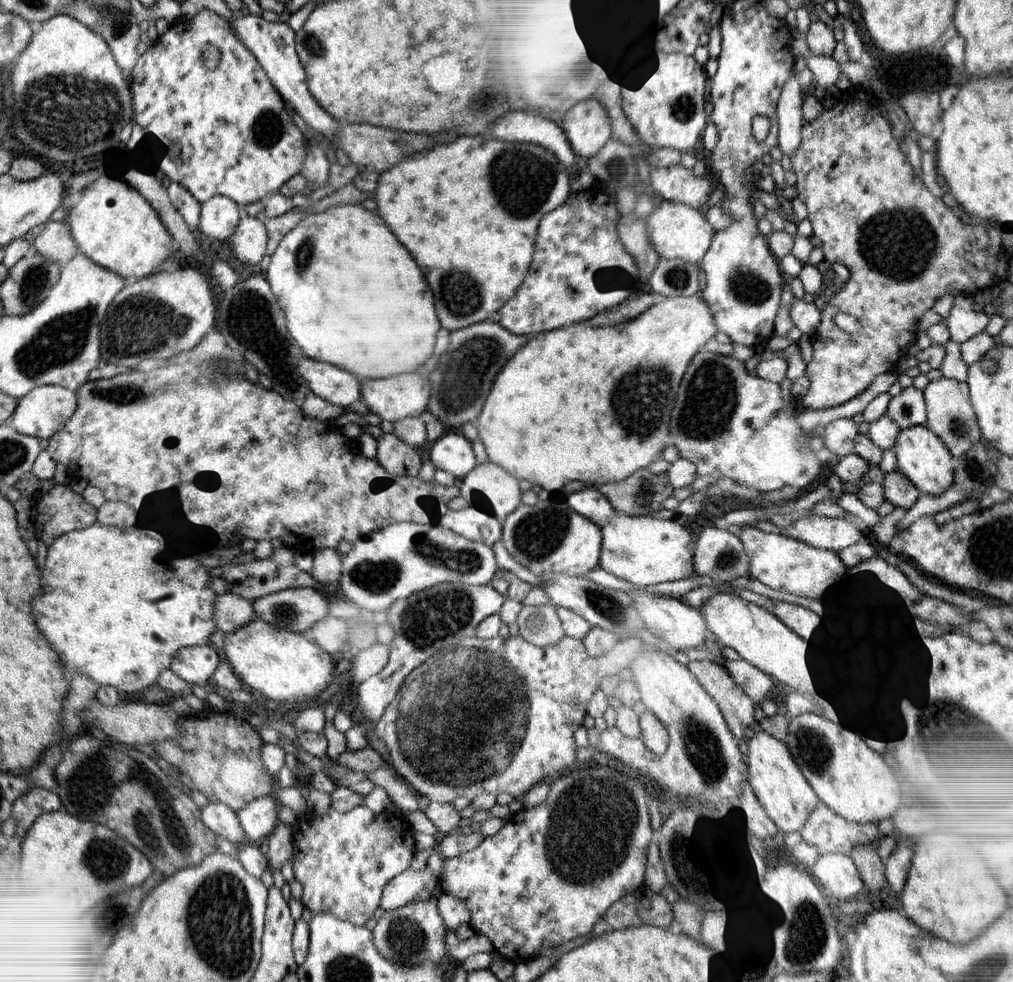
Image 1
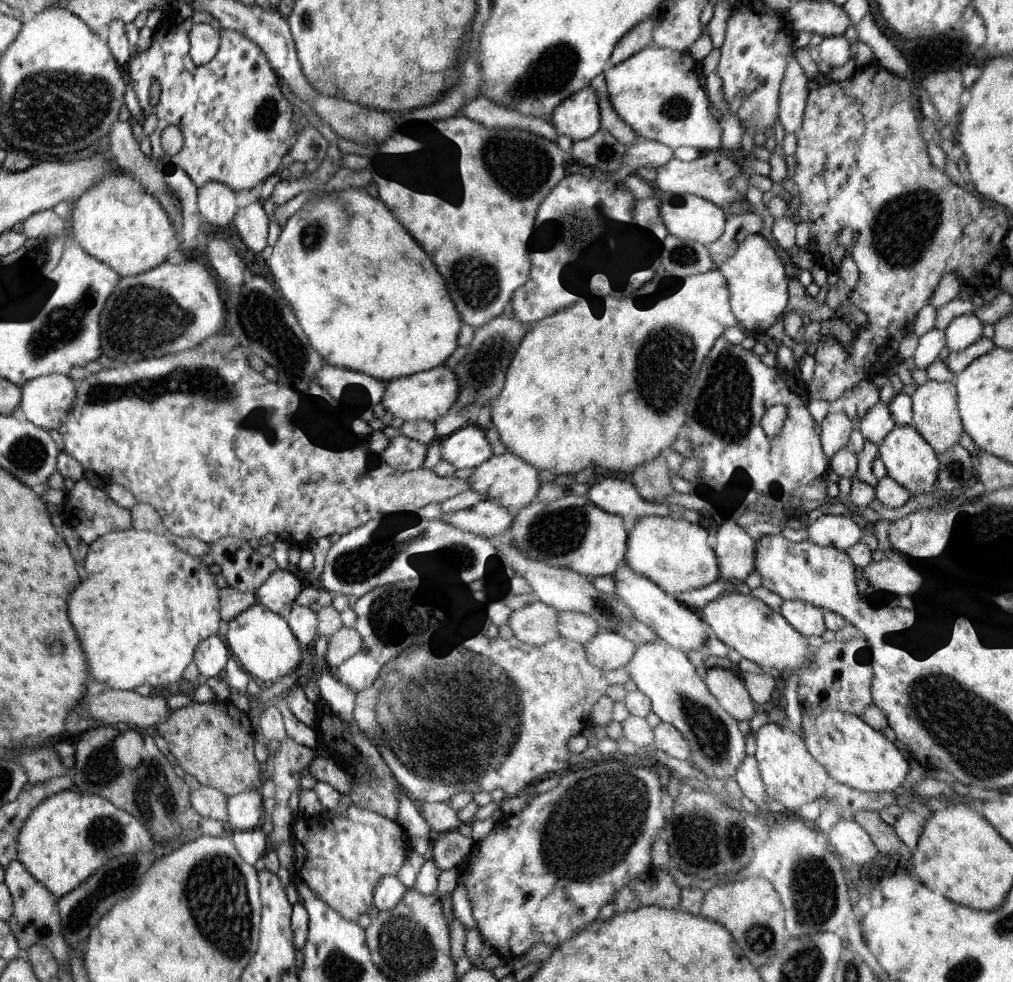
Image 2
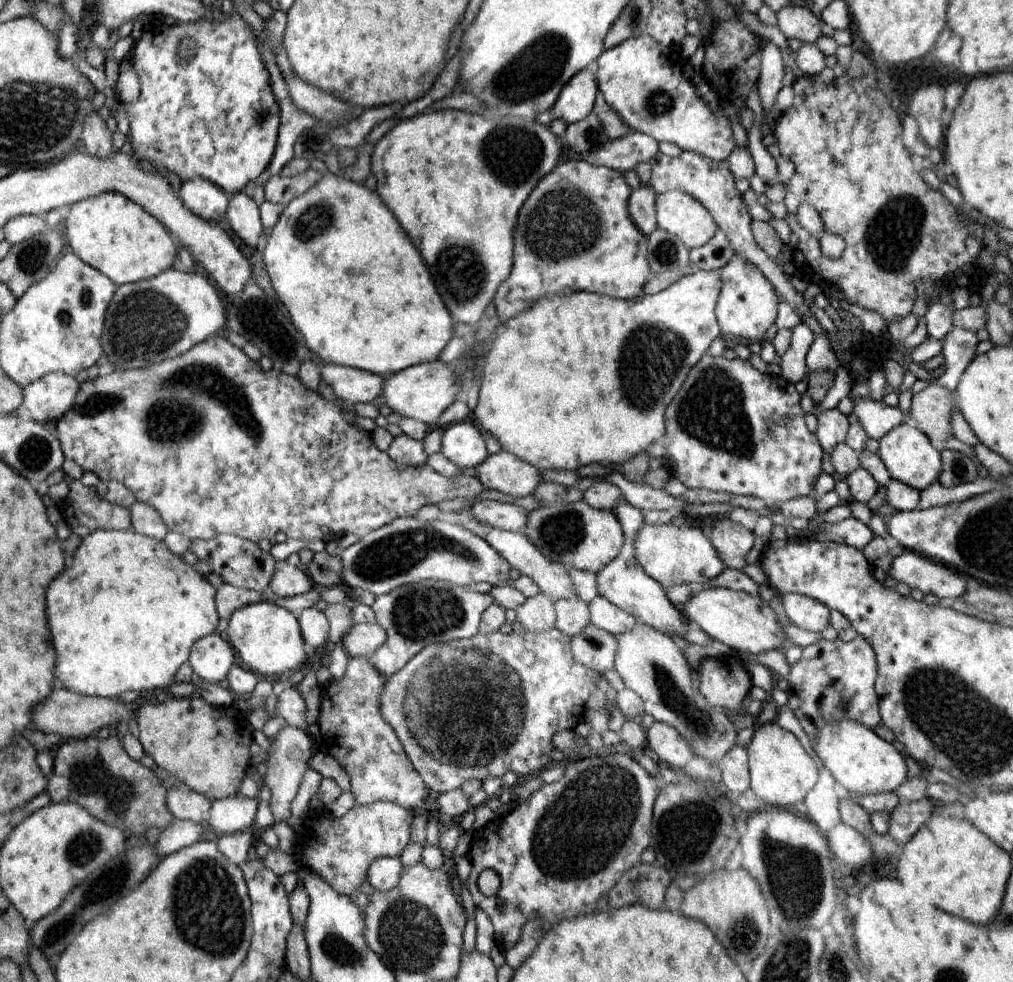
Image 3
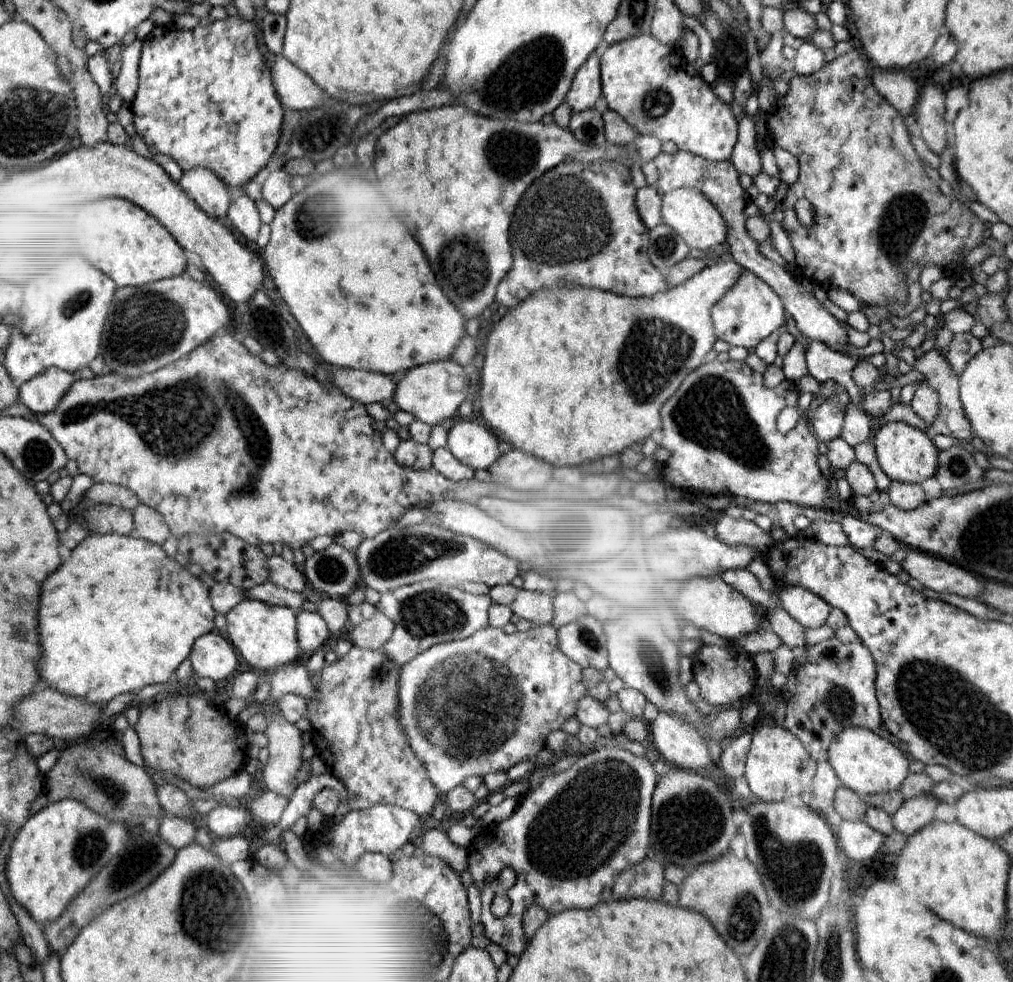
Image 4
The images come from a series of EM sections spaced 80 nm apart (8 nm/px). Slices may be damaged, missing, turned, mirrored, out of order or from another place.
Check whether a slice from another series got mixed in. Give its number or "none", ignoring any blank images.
none

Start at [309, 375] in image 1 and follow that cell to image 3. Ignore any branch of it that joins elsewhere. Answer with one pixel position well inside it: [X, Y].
[356, 387]

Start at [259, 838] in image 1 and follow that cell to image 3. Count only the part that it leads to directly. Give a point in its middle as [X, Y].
[235, 814]

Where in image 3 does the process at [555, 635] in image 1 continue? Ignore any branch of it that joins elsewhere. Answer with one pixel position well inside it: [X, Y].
[538, 615]

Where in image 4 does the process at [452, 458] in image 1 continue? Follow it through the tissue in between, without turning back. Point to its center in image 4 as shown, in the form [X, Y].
[475, 446]

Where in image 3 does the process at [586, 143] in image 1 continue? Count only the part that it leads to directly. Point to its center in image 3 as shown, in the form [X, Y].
[576, 101]

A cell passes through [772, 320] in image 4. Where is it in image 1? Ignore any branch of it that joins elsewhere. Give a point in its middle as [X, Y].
[757, 58]

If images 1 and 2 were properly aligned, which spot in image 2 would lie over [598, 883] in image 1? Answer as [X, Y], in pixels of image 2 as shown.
[603, 877]

